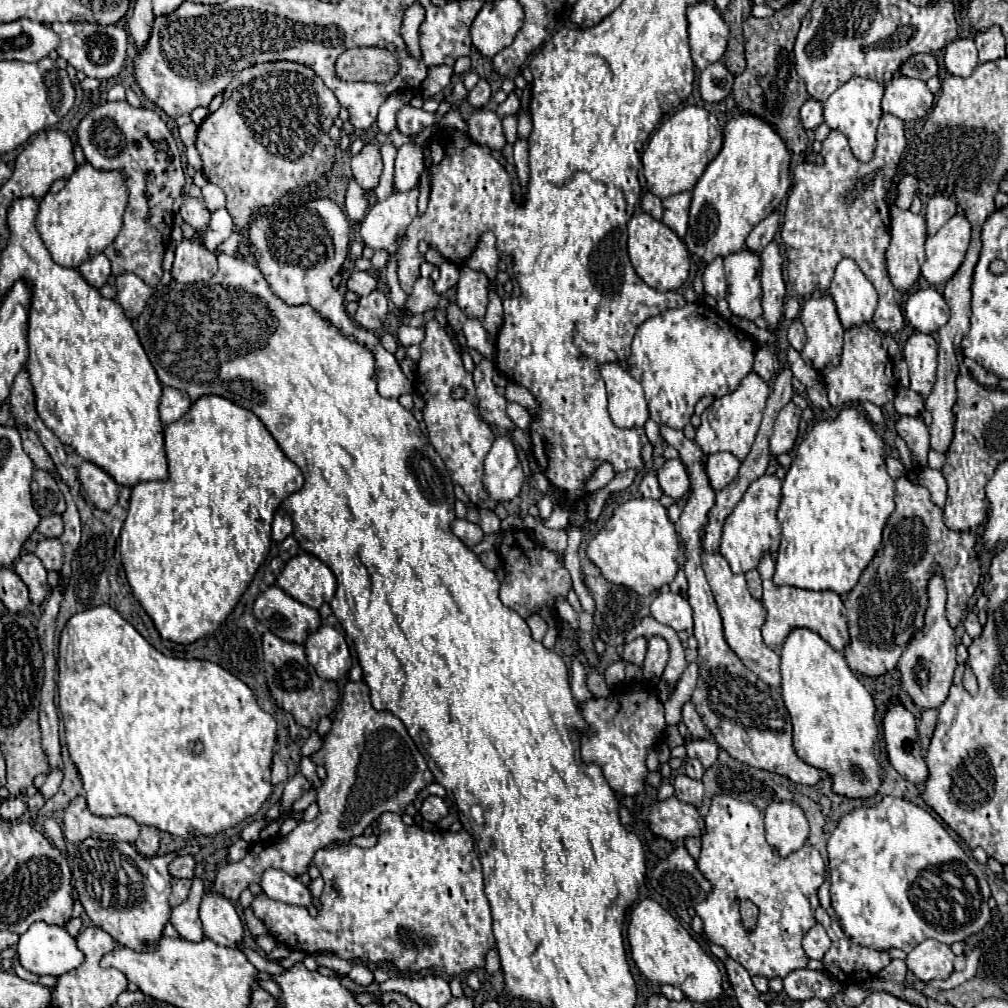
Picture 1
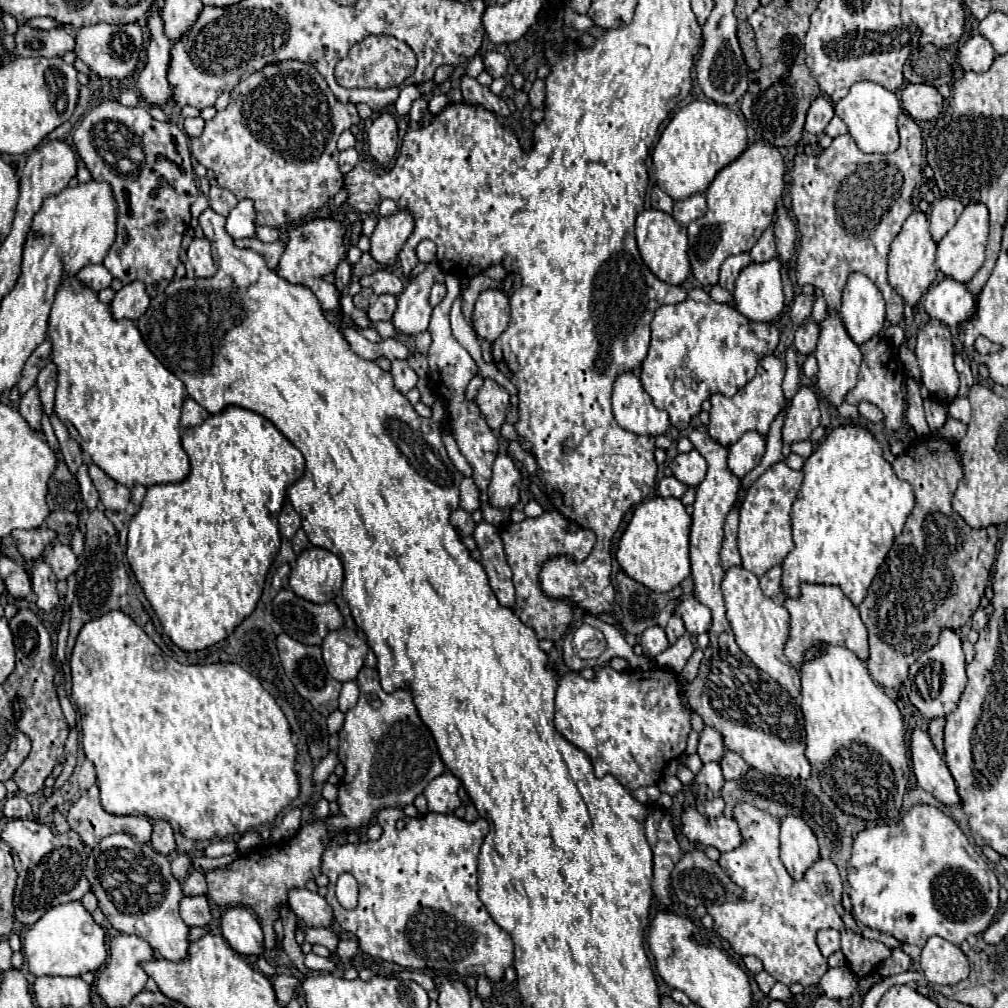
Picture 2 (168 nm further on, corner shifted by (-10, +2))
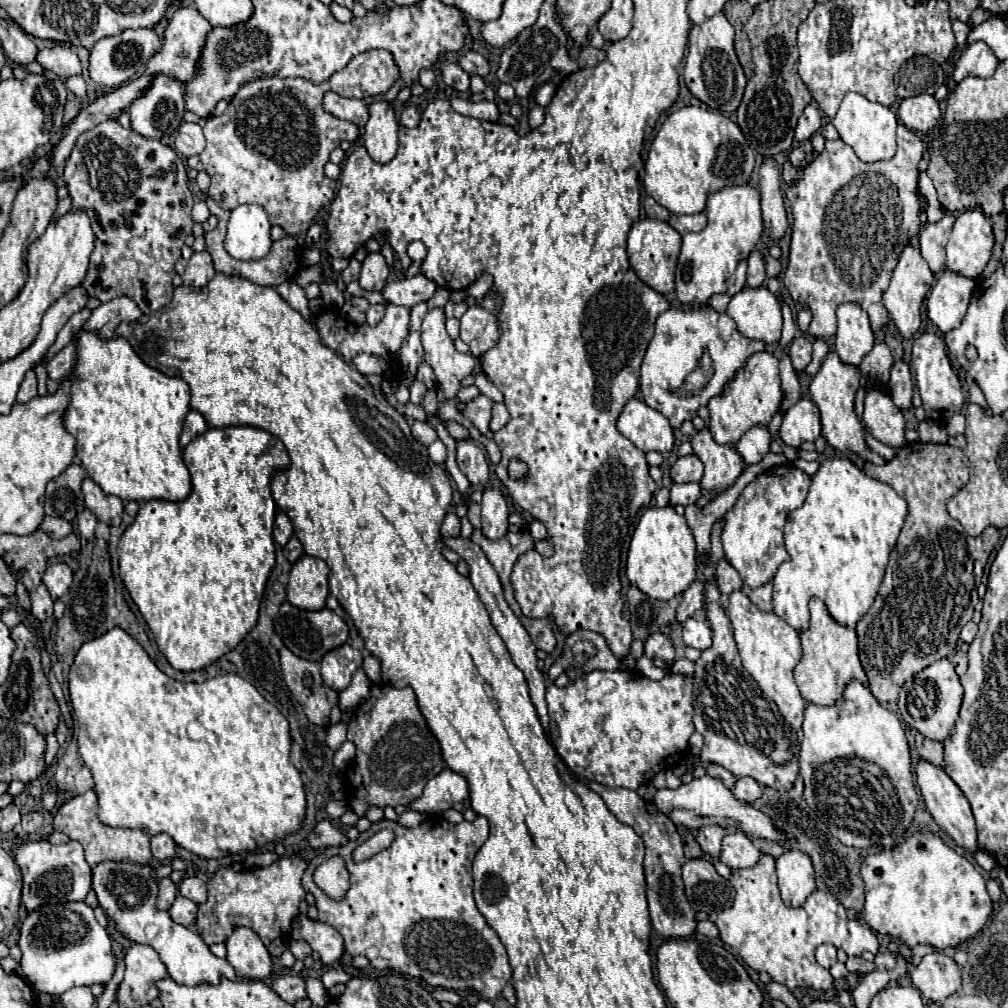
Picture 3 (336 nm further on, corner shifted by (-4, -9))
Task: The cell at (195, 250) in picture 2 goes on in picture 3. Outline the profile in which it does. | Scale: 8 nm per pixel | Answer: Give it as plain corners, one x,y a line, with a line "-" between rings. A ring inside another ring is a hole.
201,251
201,253
193,253
181,277
183,277
183,285
205,287
213,279
213,275
215,275
215,269
213,269
211,255
207,251

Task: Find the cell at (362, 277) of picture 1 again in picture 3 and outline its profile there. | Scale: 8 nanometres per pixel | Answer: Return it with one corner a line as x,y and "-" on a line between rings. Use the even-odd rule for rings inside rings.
415,275
411,279
399,279
399,281
387,283
381,293
385,295
385,299
389,303
413,307
417,303
429,301
433,297
435,289
437,289
437,285
433,281
429,281
425,275

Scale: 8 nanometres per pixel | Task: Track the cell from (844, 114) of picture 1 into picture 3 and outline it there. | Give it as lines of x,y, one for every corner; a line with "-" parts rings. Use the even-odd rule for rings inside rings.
847,93
841,101
841,107
837,115
833,117
833,127
837,129
839,137
853,147
855,155
865,163
875,163
883,159
891,159
895,155
895,129
897,129
897,117
895,113
879,103
873,103
865,99
859,93

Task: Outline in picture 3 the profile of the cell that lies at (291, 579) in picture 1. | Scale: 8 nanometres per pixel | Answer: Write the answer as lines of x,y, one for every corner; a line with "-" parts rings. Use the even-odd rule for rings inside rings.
303,555
291,569
287,601
299,609
317,611
325,607
329,595
329,567
323,559

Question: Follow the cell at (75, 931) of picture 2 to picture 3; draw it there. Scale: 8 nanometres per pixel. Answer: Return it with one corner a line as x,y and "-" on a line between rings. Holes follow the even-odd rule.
83,901
47,905
31,911
21,925
19,947
23,953
23,977
39,993
61,995
75,985
107,985
115,973
115,955
109,933
99,925
93,909

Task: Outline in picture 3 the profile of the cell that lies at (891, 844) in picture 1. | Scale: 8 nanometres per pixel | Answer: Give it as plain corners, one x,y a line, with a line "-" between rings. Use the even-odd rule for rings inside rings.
929,831
913,833
905,843
897,845
895,849
867,855
861,865
861,875
865,881
865,923
875,933
901,939
907,947
915,947
921,943
935,947
959,945
969,937
977,935
993,913
993,901
985,889
983,875
965,857
957,855
951,847
947,847
941,837

